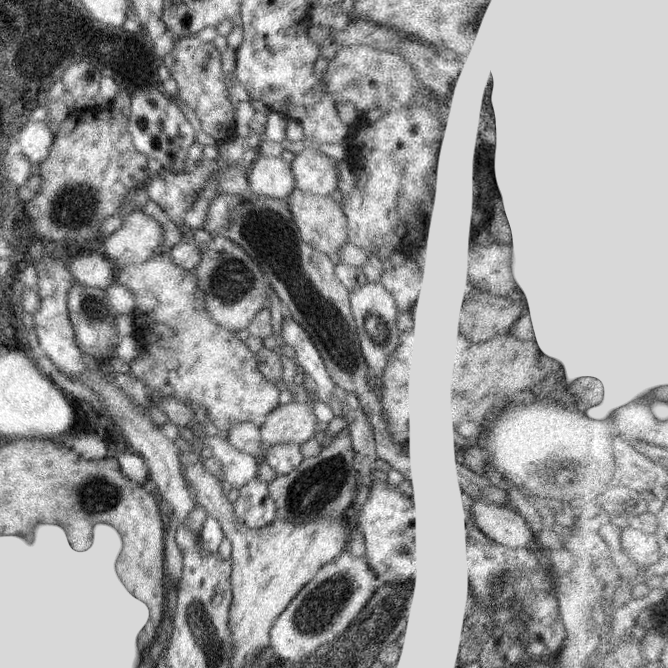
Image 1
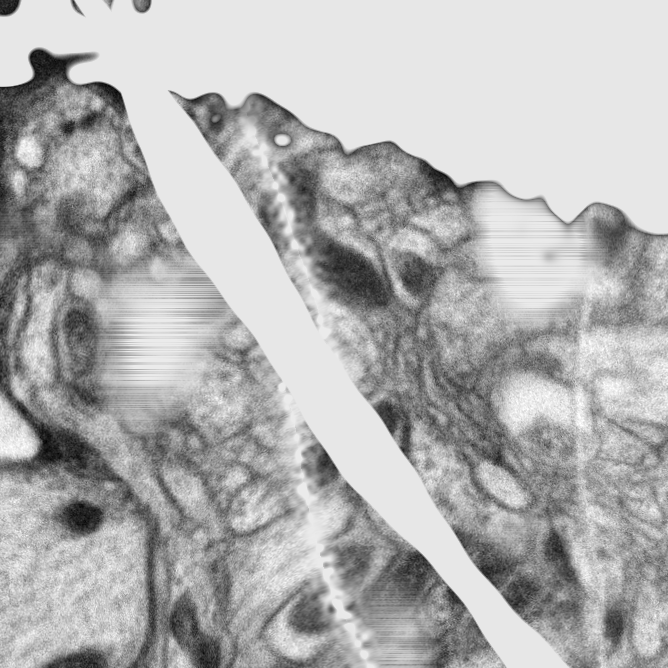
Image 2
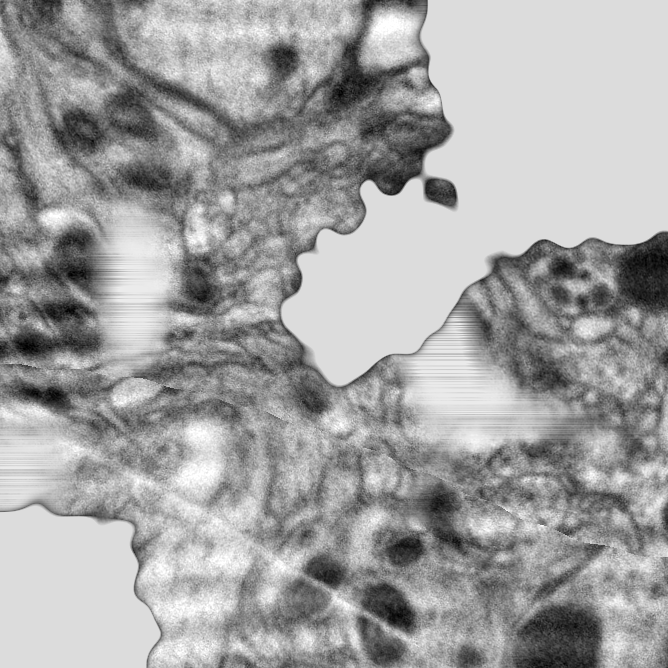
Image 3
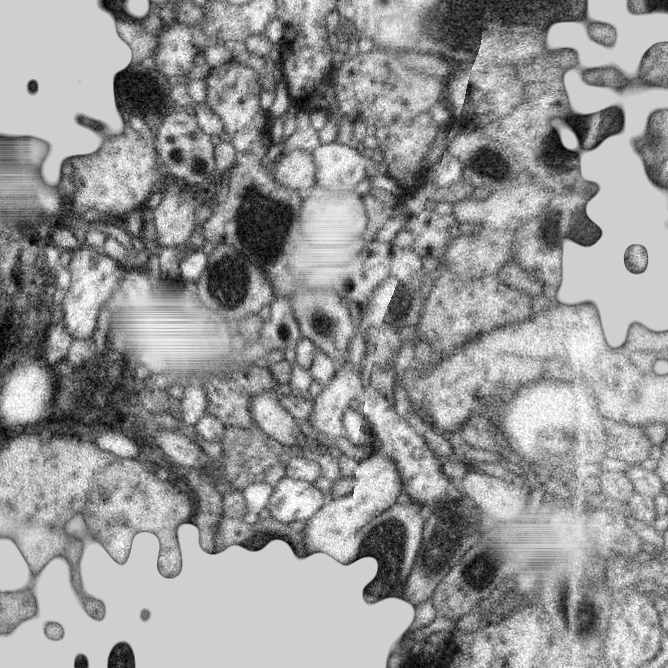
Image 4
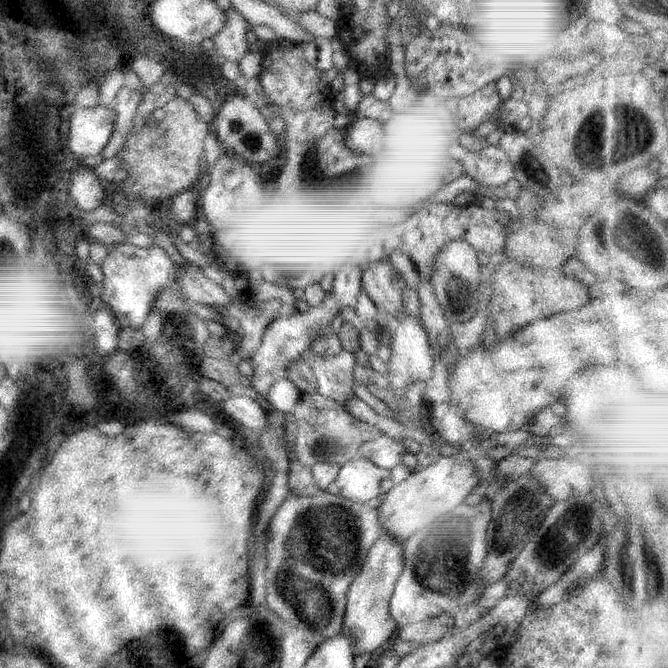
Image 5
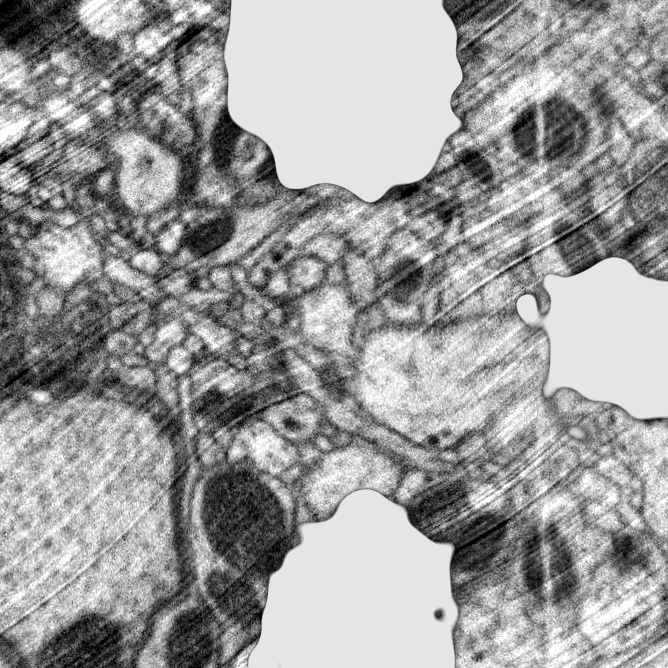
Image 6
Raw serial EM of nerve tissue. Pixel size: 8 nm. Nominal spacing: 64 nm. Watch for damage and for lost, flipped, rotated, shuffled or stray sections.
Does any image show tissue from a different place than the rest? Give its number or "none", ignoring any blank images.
none

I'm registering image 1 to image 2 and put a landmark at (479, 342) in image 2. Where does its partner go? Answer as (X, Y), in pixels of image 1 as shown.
(485, 400)

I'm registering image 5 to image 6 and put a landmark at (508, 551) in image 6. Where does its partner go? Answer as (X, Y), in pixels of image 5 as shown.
(601, 537)

